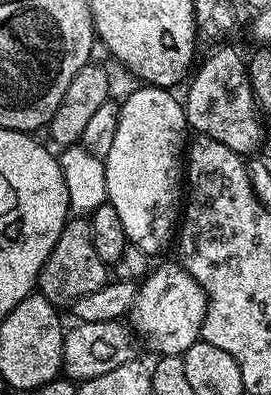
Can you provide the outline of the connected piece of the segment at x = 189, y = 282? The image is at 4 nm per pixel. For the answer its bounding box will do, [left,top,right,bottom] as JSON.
[128,261,206,356]

